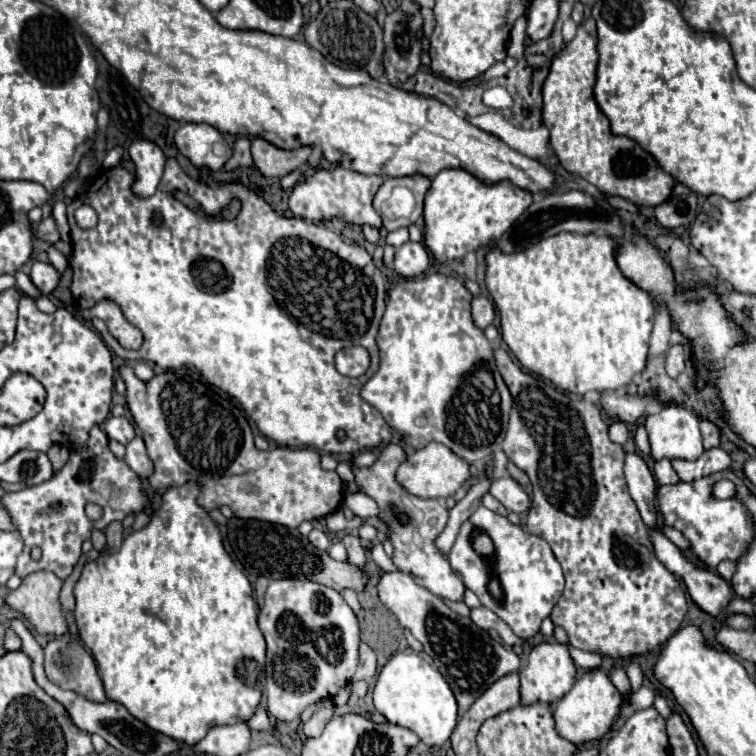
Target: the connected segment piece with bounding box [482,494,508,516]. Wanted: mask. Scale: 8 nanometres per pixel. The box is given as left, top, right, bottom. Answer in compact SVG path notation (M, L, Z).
M486 494L486 496L482 498L482 504L484 504L488 510L492 510L492 512L496 512L496 514L500 514L500 516L508 516L508 510L506 510L496 498L492 498L490 494Z

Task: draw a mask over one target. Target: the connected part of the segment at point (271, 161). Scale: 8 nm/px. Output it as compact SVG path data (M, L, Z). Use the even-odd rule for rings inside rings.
M262 138L252 140L252 158L256 170L266 178L282 178L298 168L302 168L310 156L312 148L304 146L298 150L280 150Z

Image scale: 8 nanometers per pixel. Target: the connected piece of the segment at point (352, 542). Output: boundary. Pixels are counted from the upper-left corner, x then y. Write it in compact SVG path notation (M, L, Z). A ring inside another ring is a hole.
M344 536L342 544L346 546L346 552L348 552L348 562L350 564L356 564L356 566L364 566L366 562L366 552L364 548L360 546L360 540L356 536Z

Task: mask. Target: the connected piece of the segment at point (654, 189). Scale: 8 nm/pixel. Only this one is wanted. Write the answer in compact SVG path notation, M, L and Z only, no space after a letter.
M586 18L578 26L576 38L568 42L550 64L542 86L542 124L550 130L550 146L560 166L594 184L600 192L626 198L638 206L658 206L670 196L676 180L634 140L610 132L608 118L600 112L592 92L598 64L596 42L596 24L592 18Z

